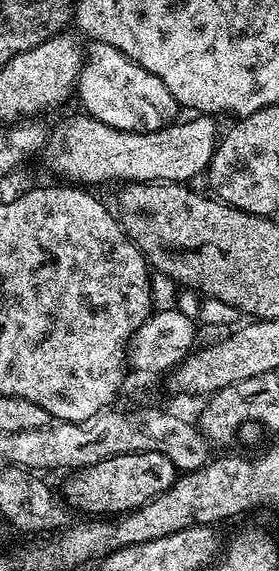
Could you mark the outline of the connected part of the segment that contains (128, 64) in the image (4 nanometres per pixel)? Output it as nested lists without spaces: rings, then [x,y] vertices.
[[[90,41],[85,46],[76,97],[82,100],[86,108],[83,110],[100,123],[133,133],[162,129],[164,125],[171,124],[180,111],[178,101],[164,86],[162,79],[103,41]]]

